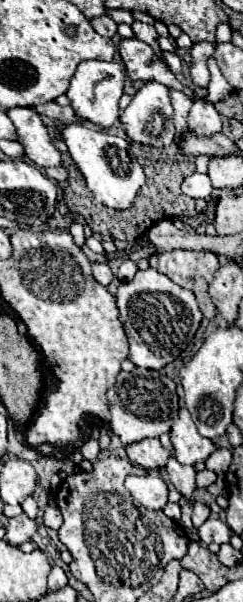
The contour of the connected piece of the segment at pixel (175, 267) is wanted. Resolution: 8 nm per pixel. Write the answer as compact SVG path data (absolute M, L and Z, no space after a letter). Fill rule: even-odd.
M171 250L161 254L147 256L149 266L167 274L173 282L177 282L183 288L189 288L199 302L199 308L207 320L215 320L217 308L213 306L207 284L211 282L215 270L219 268L217 254L209 254L205 250L193 252L193 250Z

